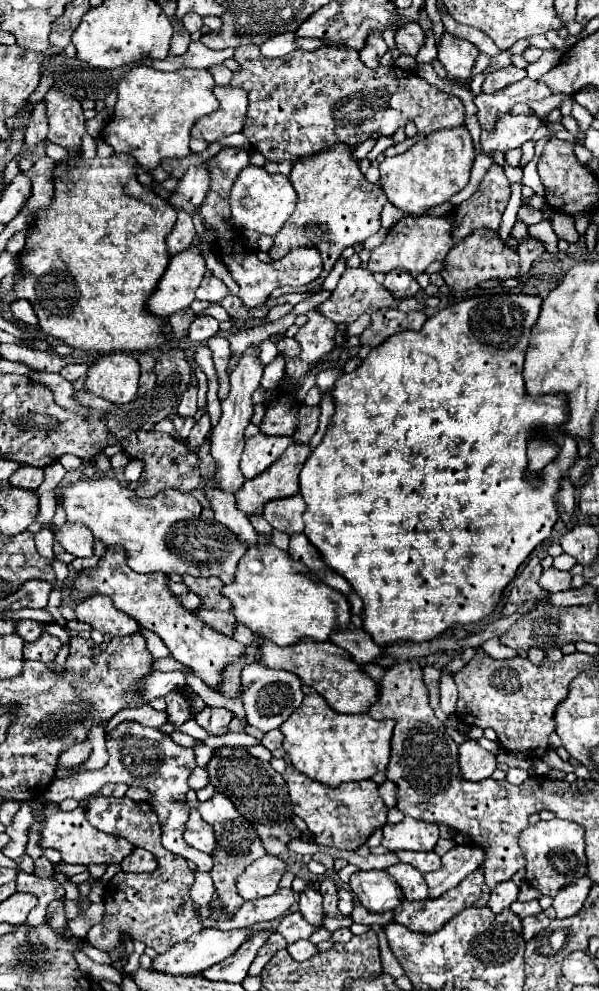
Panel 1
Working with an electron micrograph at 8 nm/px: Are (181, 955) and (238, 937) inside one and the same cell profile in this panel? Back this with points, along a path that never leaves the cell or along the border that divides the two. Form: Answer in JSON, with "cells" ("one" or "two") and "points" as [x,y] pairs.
{"cells":"one","points":[[209,946]]}

